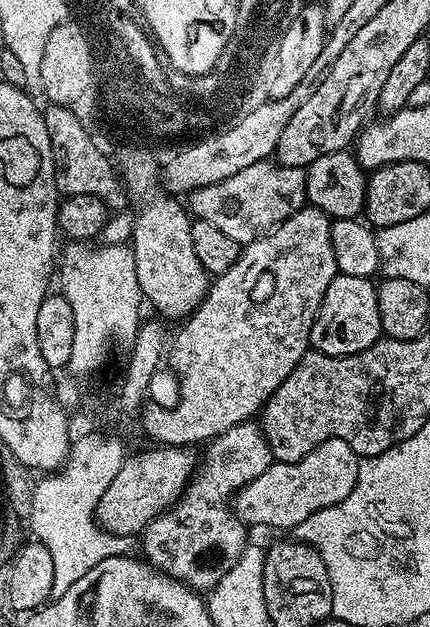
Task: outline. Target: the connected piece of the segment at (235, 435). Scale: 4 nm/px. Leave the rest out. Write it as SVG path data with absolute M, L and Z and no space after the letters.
M255 419L237 423L237 427L229 427L229 431L206 442L203 451L201 464L187 488L183 490L182 497L159 517L154 517L141 534L144 553L142 556L147 564L154 565L166 576L174 577L176 581L182 581L196 591L214 589L216 583L237 563L249 538L248 530L233 512L233 498L273 464L271 448L263 434L263 426Z

